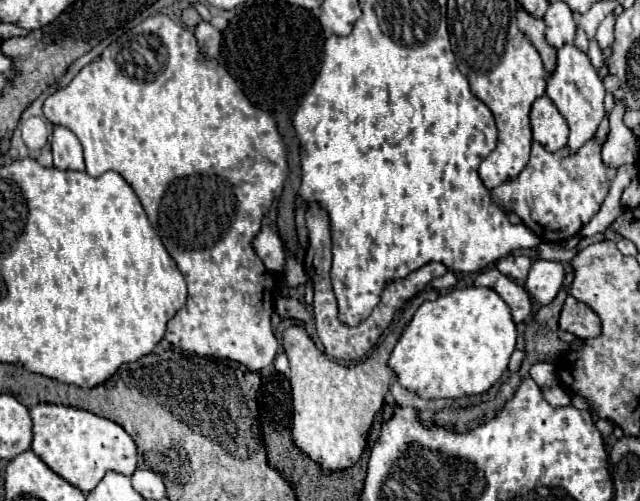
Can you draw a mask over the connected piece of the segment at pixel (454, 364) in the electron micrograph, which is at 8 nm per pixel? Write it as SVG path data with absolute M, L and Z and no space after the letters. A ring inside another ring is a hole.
M468 286L454 288L448 294L442 294L438 300L424 302L400 336L388 364L396 372L398 382L422 398L460 398L482 394L494 386L500 380L502 372L508 368L508 358L514 348L516 324L512 320L510 306L488 286Z

